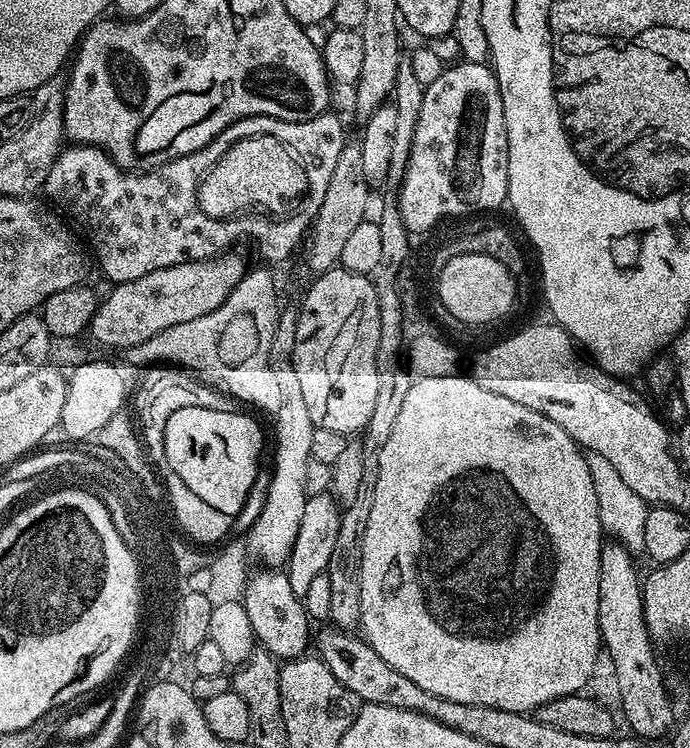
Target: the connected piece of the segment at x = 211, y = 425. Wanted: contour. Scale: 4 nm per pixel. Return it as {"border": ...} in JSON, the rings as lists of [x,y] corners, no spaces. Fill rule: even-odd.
{"border":[[[186,406],[166,419],[162,425],[162,441],[171,472],[178,474],[178,478],[182,478],[182,482],[202,498],[202,502],[236,518],[248,500],[248,491],[256,484],[264,432],[254,417],[234,411],[223,413]]]}

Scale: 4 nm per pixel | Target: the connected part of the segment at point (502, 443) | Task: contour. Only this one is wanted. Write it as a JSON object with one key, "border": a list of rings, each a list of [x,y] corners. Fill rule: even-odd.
{"border":[[[457,374],[457,375],[454,375],[454,376],[443,376],[443,377],[442,377],[442,378],[430,378],[430,377],[429,377],[429,376],[421,376],[421,377],[419,377],[419,378],[416,378],[416,379],[413,379],[413,382],[412,382],[412,385],[411,385],[411,386],[410,386],[410,394],[406,394],[406,399],[405,399],[405,402],[404,402],[404,405],[403,405],[403,406],[402,406],[402,411],[400,411],[400,413],[399,413],[399,414],[398,414],[398,419],[396,419],[396,421],[394,421],[394,430],[390,430],[390,438],[386,438],[386,446],[382,446],[382,454],[381,454],[381,455],[380,455],[380,457],[379,457],[379,458],[378,458],[378,486],[374,486],[374,503],[372,503],[372,504],[371,504],[371,505],[370,505],[370,519],[368,519],[368,521],[366,521],[366,538],[362,538],[362,566],[361,566],[361,567],[360,567],[360,585],[361,585],[361,586],[362,586],[362,614],[361,614],[361,615],[360,615],[360,623],[359,623],[359,627],[360,627],[360,628],[361,628],[361,629],[363,629],[363,628],[364,628],[364,632],[363,632],[363,631],[362,631],[362,636],[363,636],[363,639],[365,639],[365,640],[367,640],[367,642],[368,642],[368,645],[369,645],[369,646],[371,646],[371,647],[372,647],[372,648],[373,648],[373,650],[375,650],[375,652],[376,652],[376,653],[377,653],[377,654],[378,654],[378,658],[382,658],[382,662],[386,662],[386,666],[394,666],[394,670],[398,670],[398,674],[402,674],[402,675],[404,675],[404,676],[405,676],[405,678],[411,678],[411,680],[412,680],[412,681],[413,681],[413,682],[415,682],[415,683],[416,683],[416,684],[417,684],[417,686],[422,686],[422,690],[430,690],[430,694],[434,694],[434,695],[435,695],[435,696],[437,696],[437,697],[438,697],[438,698],[450,698],[450,702],[462,702],[462,703],[463,703],[463,704],[481,704],[481,705],[482,705],[482,706],[494,706],[494,707],[495,707],[495,708],[497,708],[497,709],[498,709],[498,710],[510,710],[510,711],[511,711],[511,712],[523,712],[523,713],[525,713],[525,714],[532,714],[532,713],[535,713],[535,711],[536,711],[536,709],[538,709],[538,708],[541,708],[541,707],[542,707],[542,706],[543,706],[543,705],[544,705],[544,704],[545,704],[545,703],[546,703],[546,702],[550,702],[550,701],[551,701],[551,700],[557,700],[557,699],[558,699],[558,698],[562,698],[562,697],[563,697],[563,696],[574,696],[574,695],[577,695],[577,694],[580,694],[580,693],[583,693],[583,692],[584,692],[584,691],[585,691],[585,689],[587,689],[587,688],[584,688],[584,687],[586,687],[586,686],[587,686],[587,684],[588,684],[588,679],[590,679],[590,678],[591,678],[591,676],[592,676],[592,671],[594,671],[594,670],[595,670],[595,668],[596,668],[596,659],[598,659],[598,658],[599,658],[599,656],[602,656],[602,645],[601,645],[601,642],[600,642],[600,628],[599,628],[599,627],[598,627],[598,582],[599,582],[599,581],[600,581],[600,550],[601,550],[601,547],[602,547],[602,539],[601,539],[601,540],[600,540],[600,536],[601,536],[601,537],[602,537],[602,529],[601,529],[601,526],[600,526],[600,520],[599,520],[599,512],[598,512],[598,497],[597,497],[597,495],[596,495],[596,494],[595,494],[595,492],[594,492],[594,483],[593,483],[593,479],[592,479],[592,478],[591,478],[591,476],[590,476],[590,470],[588,470],[588,469],[587,469],[587,458],[586,458],[586,455],[585,455],[585,453],[584,453],[584,452],[583,452],[583,451],[582,451],[582,449],[581,449],[581,447],[580,447],[580,445],[579,445],[579,444],[576,444],[576,443],[574,443],[574,442],[573,442],[573,440],[572,440],[572,439],[571,439],[571,438],[570,438],[570,434],[566,434],[566,430],[562,430],[562,426],[558,426],[558,422],[550,422],[550,418],[546,418],[546,417],[545,417],[545,416],[543,416],[543,415],[542,415],[542,414],[538,414],[538,413],[537,413],[537,412],[535,412],[535,411],[534,411],[534,410],[530,410],[530,406],[518,406],[518,402],[510,402],[510,398],[502,398],[502,394],[493,394],[493,392],[491,392],[491,391],[490,391],[490,390],[482,390],[482,386],[478,386],[478,382],[477,382],[477,381],[476,381],[476,380],[474,380],[474,379],[472,379],[472,377],[471,377],[471,375],[468,375],[468,374]]]}

